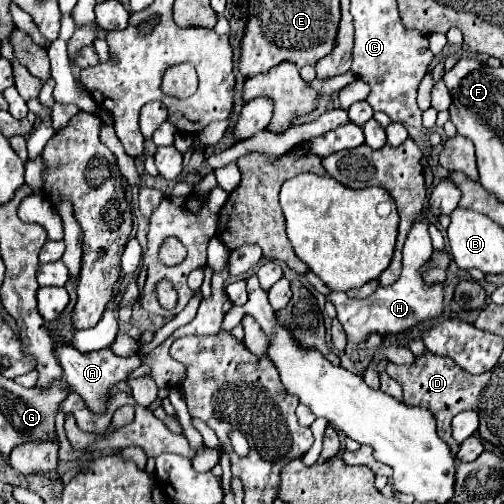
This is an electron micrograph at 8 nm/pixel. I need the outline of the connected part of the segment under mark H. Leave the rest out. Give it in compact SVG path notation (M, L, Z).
M420 214L418 222L412 226L404 248L402 248L402 272L400 278L392 286L378 286L374 296L368 296L364 300L348 298L344 292L332 292L328 300L336 306L338 320L346 330L346 338L354 340L356 344L364 344L372 332L380 336L400 334L410 330L412 326L434 320L442 316L444 312L444 284L434 282L426 284L420 275L420 268L429 261L433 248L428 234L429 220Z

